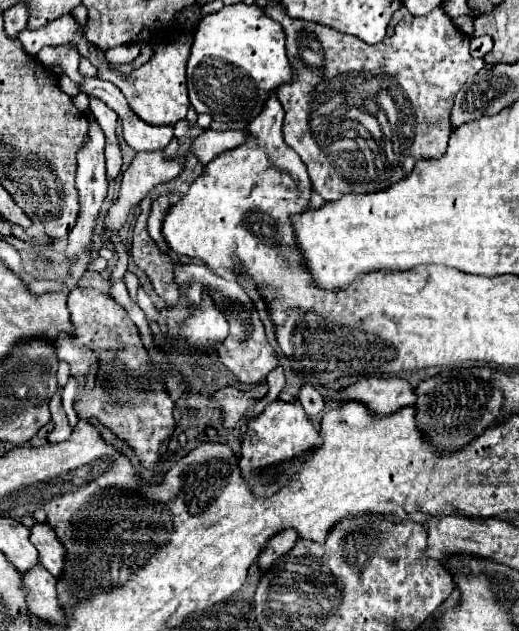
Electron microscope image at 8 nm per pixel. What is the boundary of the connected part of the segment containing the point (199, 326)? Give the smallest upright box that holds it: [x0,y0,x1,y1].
[181,294,229,346]

